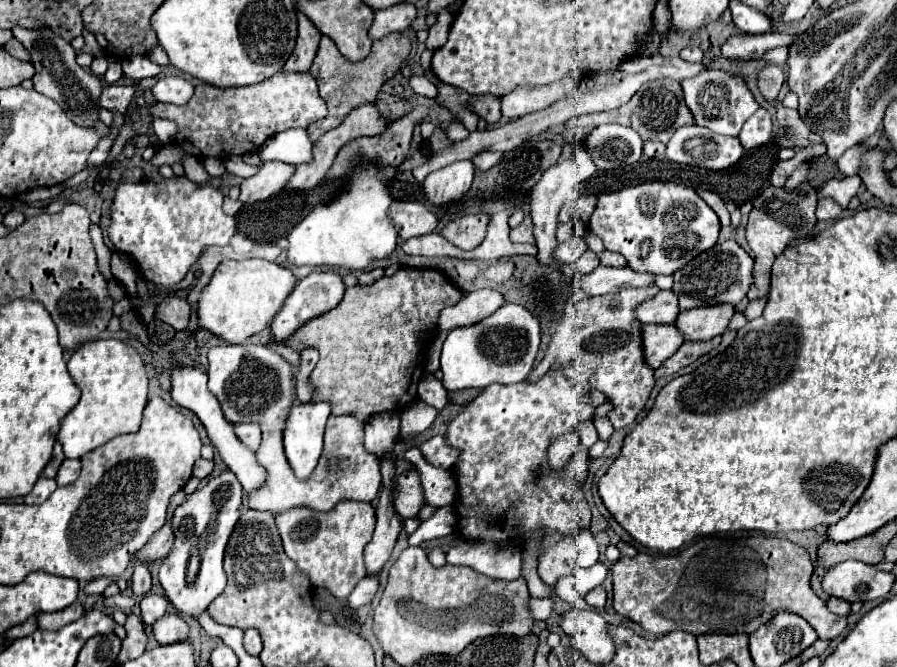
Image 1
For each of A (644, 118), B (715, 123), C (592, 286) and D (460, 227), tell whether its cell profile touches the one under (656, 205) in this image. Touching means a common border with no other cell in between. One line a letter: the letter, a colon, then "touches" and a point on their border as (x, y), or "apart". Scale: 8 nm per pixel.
A: apart
B: apart
C: touches (641, 271)
D: apart

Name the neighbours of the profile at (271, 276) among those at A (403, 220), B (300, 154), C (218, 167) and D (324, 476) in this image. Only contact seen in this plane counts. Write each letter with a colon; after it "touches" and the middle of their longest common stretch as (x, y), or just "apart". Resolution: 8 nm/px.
A: apart
B: apart
C: apart
D: touches (238, 343)

